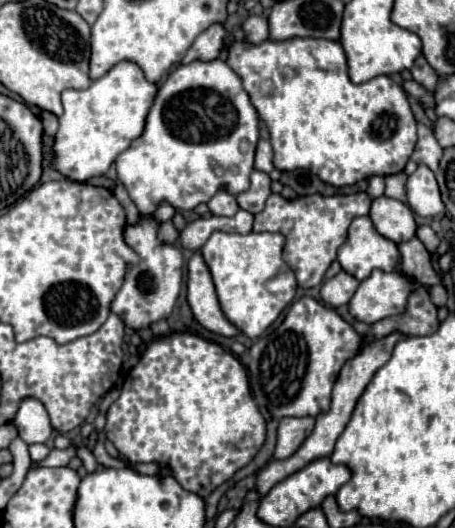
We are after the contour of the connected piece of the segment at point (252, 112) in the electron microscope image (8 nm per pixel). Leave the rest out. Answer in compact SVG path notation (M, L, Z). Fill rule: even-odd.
M223 60L179 64L159 86L143 134L127 152L117 156L117 178L145 218L161 202L171 204L175 210L191 212L195 206L209 202L223 184L229 194L237 196L249 188L257 146L257 122L257 111L241 78ZM213 164L223 168L221 176L213 172Z

